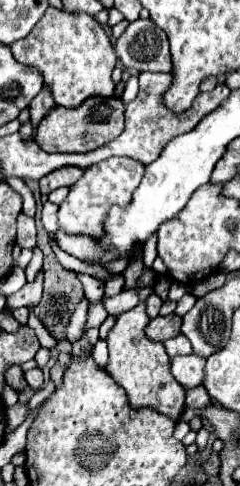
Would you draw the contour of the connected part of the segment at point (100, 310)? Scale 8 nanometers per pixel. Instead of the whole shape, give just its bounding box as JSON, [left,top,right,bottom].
[83,300,107,332]

